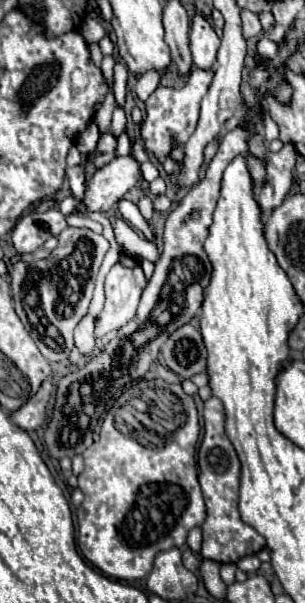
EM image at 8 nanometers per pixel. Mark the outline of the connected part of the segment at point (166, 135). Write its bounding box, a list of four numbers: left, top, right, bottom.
[140,68,212,162]

